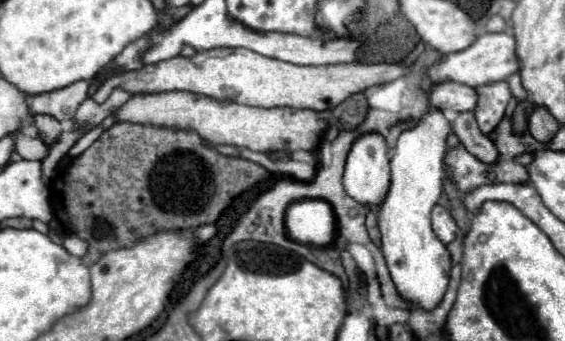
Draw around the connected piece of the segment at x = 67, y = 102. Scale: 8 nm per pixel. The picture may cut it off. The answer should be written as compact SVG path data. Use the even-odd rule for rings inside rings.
M77 81L69 87L41 93L41 95L27 95L31 115L51 115L57 121L73 119L77 107L89 97L89 85L93 81Z

